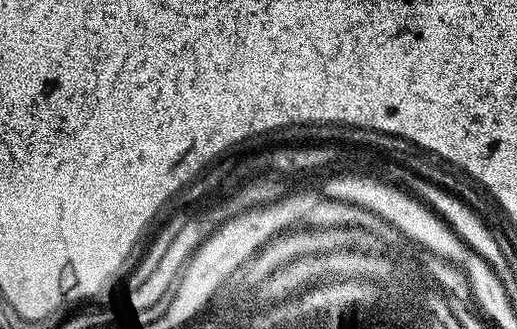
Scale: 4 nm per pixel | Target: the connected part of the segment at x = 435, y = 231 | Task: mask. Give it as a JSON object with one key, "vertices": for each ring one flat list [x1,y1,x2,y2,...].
{"vertices":[[356,171,350,173,349,177,346,175,338,176,336,203,361,205,362,208,366,209,365,211,379,216,385,226,391,227,404,238,408,238,413,245,421,250,444,253,444,249,448,249,448,253,452,253,452,230,434,210,429,209,417,197,404,192,401,188,369,175,361,175]]}

